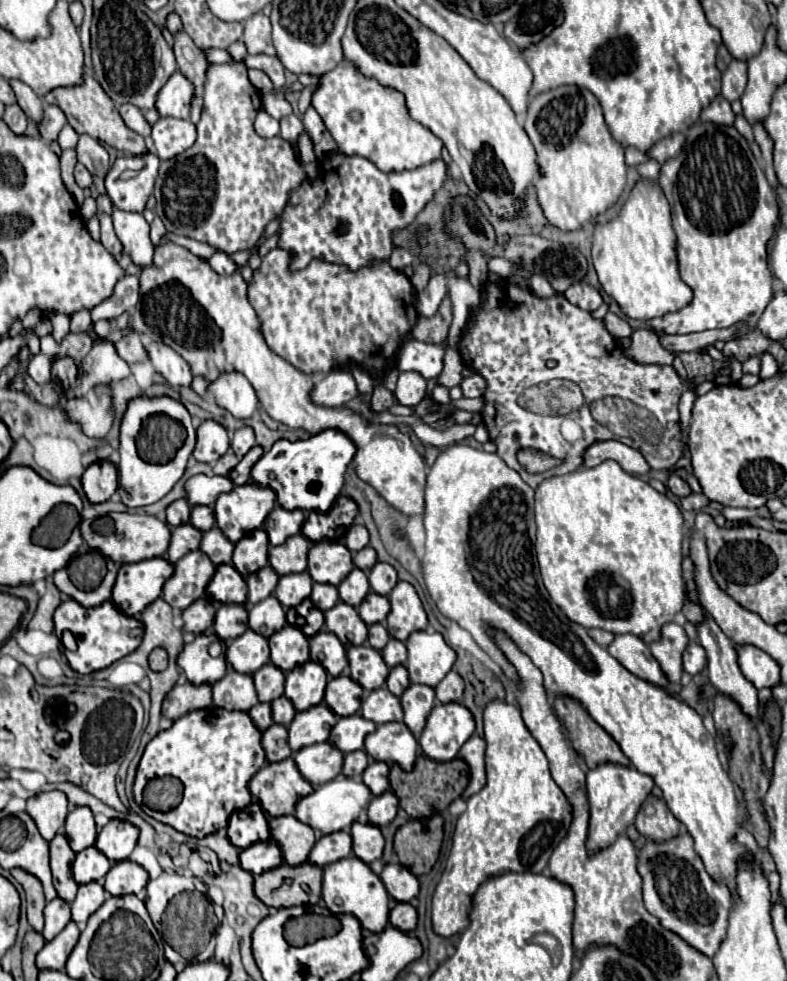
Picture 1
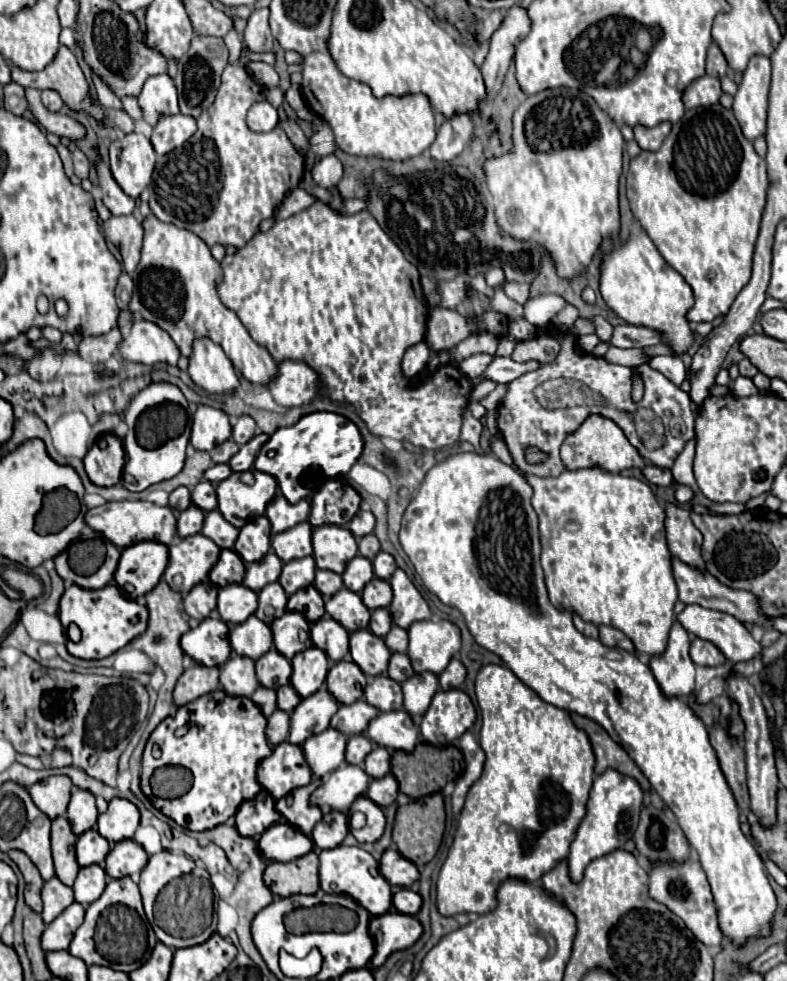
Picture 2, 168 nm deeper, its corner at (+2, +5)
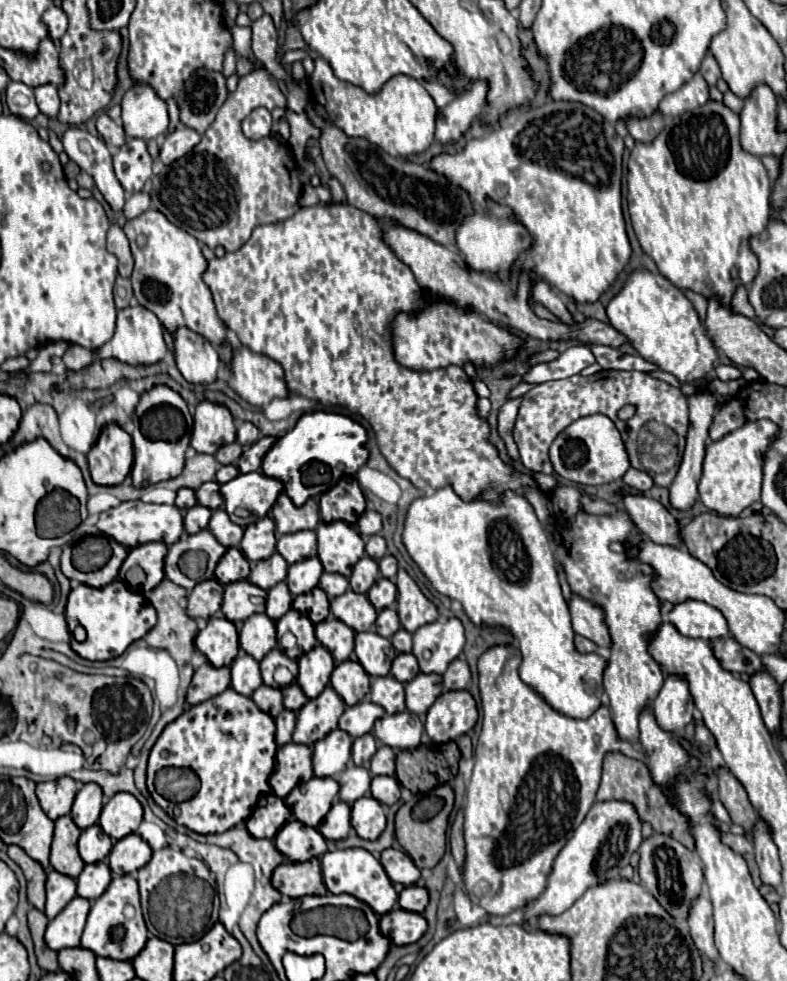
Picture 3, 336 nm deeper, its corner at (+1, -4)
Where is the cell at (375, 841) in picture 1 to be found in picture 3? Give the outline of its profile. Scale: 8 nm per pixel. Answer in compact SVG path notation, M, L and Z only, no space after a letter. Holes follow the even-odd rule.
M372 796L360 798L360 802L354 802L352 806L352 828L354 832L364 840L378 840L378 836L384 832L386 816L382 810L382 804L374 800Z

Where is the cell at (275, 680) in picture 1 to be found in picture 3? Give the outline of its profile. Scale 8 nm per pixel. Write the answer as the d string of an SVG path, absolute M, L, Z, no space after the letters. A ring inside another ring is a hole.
M274 648L262 662L260 662L260 672L262 672L262 680L266 686L272 686L272 688L278 688L278 684L274 682L272 674L278 666L286 666L294 676L298 674L298 666L294 660L290 660L280 648Z

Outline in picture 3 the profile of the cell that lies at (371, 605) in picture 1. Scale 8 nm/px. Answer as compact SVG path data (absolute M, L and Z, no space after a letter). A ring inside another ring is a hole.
M378 578L374 582L374 586L368 590L368 600L372 602L372 606L380 612L384 608L392 608L396 602L396 586L394 582L386 580L386 578Z

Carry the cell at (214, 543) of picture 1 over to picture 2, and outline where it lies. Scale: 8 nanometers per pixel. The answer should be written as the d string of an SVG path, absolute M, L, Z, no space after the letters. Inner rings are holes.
M213 509L205 517L201 533L205 537L211 537L221 549L233 549L239 529L233 527L229 521L225 521L225 517L219 513L219 509Z

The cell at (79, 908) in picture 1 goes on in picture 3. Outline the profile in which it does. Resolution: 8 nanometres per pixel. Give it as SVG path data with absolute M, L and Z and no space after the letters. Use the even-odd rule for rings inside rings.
M104 862L86 864L82 874L76 880L78 896L86 898L86 900L96 900L96 898L100 898L106 892L110 880L112 880L110 868Z

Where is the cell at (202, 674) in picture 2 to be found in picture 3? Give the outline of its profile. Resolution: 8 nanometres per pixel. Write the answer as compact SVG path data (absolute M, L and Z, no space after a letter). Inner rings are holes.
M210 662L202 664L190 682L190 688L186 692L186 702L190 706L200 704L208 698L214 698L216 694L222 694L230 686L230 670L224 668L214 668Z

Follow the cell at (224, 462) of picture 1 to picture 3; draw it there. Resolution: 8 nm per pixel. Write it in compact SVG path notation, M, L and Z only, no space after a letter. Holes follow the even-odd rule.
M232 442L232 444L228 444L228 446L222 446L216 454L214 454L214 458L220 462L220 464L236 464L238 462L238 458L242 456L242 446L238 444L238 442Z

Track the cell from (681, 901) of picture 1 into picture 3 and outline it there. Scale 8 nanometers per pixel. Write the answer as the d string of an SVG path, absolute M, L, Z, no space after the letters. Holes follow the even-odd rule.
M696 896L688 910L686 918L690 926L690 936L700 950L710 960L718 960L718 950L714 946L714 922L712 922L712 904L704 896Z

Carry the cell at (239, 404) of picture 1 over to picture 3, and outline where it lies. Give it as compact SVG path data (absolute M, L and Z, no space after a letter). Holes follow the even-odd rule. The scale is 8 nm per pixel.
M180 328L174 332L176 366L190 384L212 384L218 380L220 356L200 334Z

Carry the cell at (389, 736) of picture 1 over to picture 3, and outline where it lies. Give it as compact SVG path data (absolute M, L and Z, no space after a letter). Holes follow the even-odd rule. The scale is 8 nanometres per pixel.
M408 710L384 716L374 724L374 738L384 746L392 746L394 750L412 750L420 746L422 732L424 726L420 718Z

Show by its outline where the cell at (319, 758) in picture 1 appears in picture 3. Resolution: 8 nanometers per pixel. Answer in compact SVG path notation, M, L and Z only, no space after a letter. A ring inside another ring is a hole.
M332 730L312 748L312 764L314 776L326 778L336 776L346 770L350 762L352 738L342 730Z

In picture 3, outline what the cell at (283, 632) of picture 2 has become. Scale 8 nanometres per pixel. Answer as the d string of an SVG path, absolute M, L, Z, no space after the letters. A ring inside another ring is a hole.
M290 610L286 612L278 622L276 622L276 632L278 632L278 640L286 634L292 632L296 636L296 646L292 650L284 650L284 654L292 660L298 660L302 654L306 654L308 650L312 650L316 646L316 636L314 636L314 626L310 622L310 618L306 618L304 614Z

